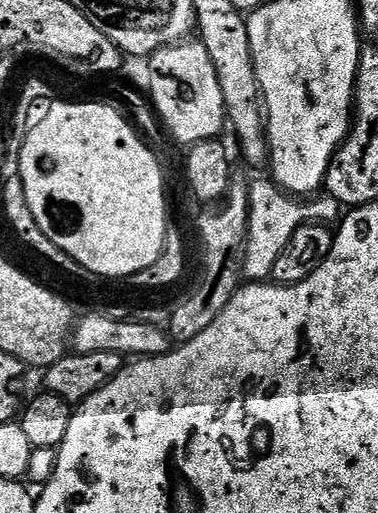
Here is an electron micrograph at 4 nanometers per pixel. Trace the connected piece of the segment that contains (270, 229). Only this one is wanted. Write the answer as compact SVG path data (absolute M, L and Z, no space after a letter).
M272 179L252 181L249 184L249 225L245 239L243 265L243 276L246 281L265 282L272 277L275 262L279 262L279 254L283 254L287 242L291 242L295 230L299 230L301 224L306 221L333 222L329 220L336 221L343 212L342 205L328 194L321 194L310 199L306 203L309 204L306 208L301 204L304 203L298 197L286 192Z

